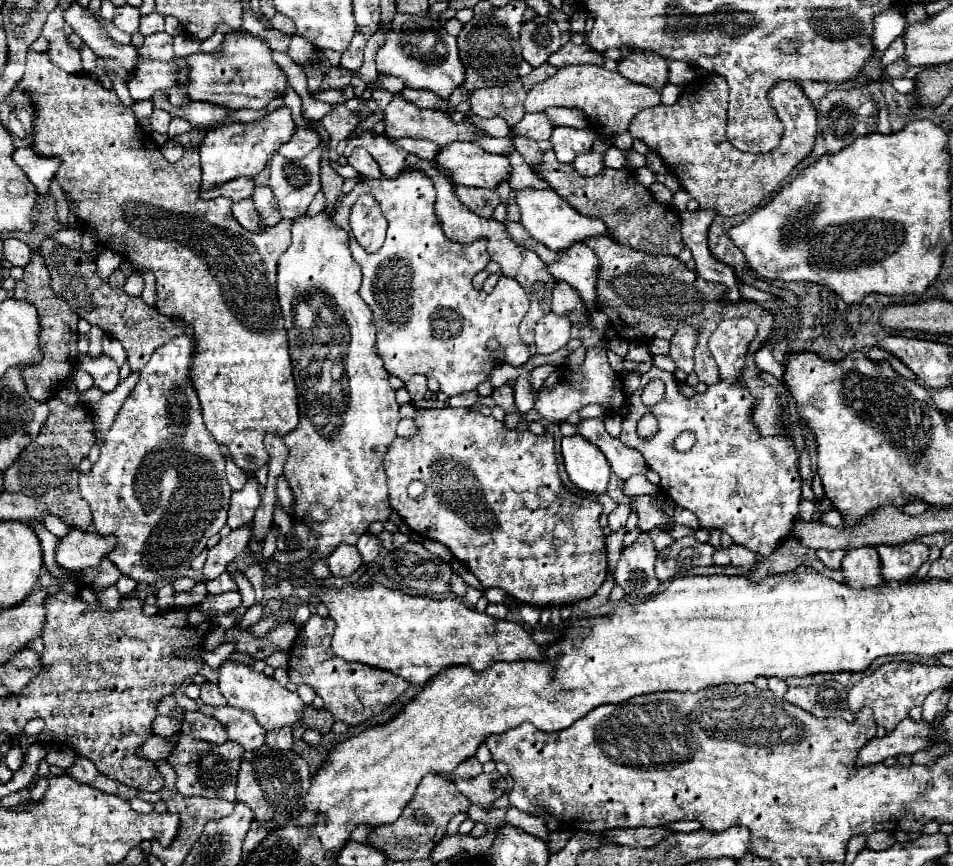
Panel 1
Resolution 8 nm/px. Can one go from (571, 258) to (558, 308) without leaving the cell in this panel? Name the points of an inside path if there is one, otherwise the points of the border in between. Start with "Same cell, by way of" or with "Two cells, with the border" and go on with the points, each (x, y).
Two cells, with the border (556, 281), (565, 281), (571, 288), (577, 291), (587, 311), (587, 315)

